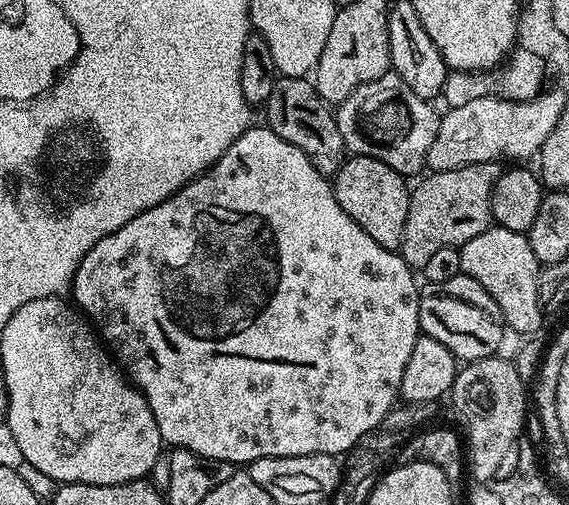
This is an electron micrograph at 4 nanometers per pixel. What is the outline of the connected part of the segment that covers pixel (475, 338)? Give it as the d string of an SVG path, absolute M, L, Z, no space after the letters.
M461 273L453 276L453 280L445 280L445 284L430 284L426 289L417 298L417 326L426 337L445 344L463 364L494 358L500 353L505 331L503 313L497 308L497 300L477 280Z

